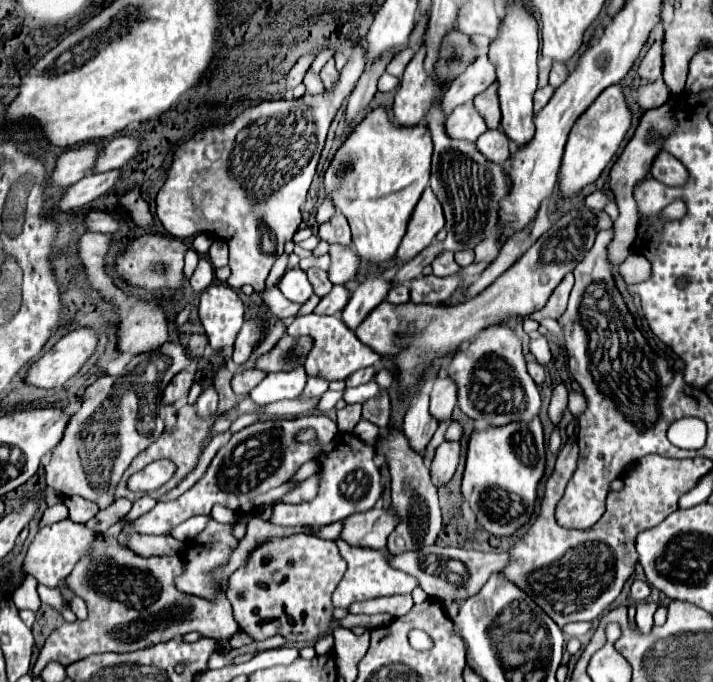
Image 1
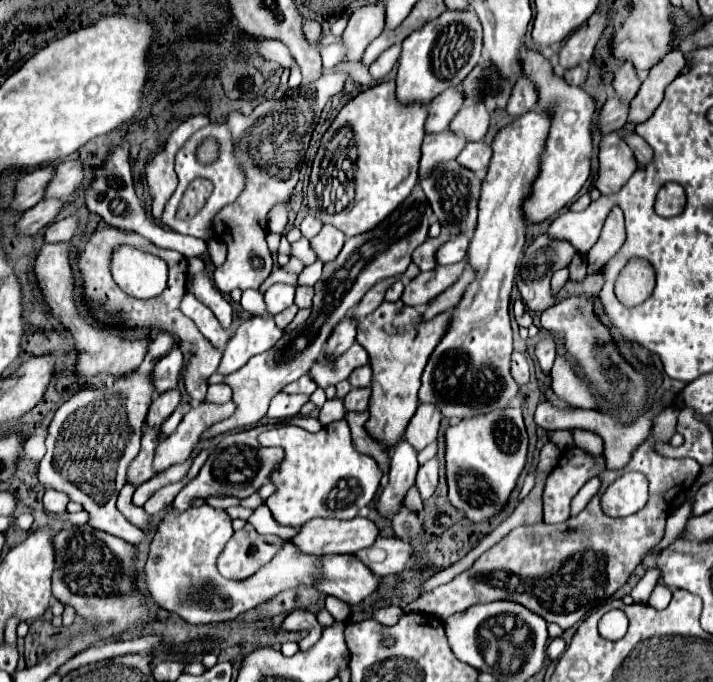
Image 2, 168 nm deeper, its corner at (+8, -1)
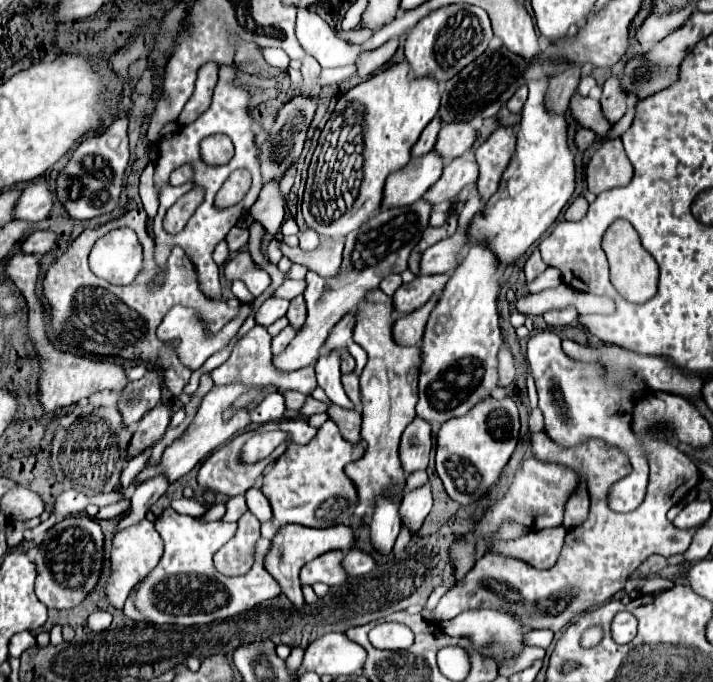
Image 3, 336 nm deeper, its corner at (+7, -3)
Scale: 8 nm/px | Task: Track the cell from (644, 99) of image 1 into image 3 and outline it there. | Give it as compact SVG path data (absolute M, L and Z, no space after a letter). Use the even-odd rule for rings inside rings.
M581 127L581 129L577 131L577 135L575 135L575 145L577 145L581 151L589 149L589 147L595 145L595 143L597 143L595 131L589 131L587 127Z

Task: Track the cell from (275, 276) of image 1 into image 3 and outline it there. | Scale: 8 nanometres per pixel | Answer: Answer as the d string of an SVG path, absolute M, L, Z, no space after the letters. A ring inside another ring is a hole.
M267 183L261 189L259 199L255 201L255 205L251 207L251 215L255 217L255 221L259 221L265 231L275 237L277 231L281 229L283 223L283 199L279 195L279 185L277 183Z

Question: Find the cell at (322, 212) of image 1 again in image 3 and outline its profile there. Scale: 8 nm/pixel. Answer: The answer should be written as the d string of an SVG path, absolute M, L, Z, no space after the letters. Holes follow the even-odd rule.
M305 229L305 231L301 231L299 233L299 247L301 249L305 249L305 251L311 251L313 247L317 247L319 245L319 233L317 231L313 231L313 229Z

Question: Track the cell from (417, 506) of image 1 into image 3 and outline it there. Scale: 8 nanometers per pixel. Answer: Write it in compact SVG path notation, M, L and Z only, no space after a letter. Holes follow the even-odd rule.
M331 405L327 409L327 413L329 413L329 419L333 419L339 425L341 435L349 443L361 441L361 413L357 413L355 409L345 409L345 407L337 407L337 405Z

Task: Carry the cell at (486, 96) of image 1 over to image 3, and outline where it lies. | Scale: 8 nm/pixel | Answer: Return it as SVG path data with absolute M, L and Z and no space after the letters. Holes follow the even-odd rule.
M453 121L441 127L435 151L439 155L445 155L445 159L455 159L471 149L471 145L477 139L477 131L471 127L471 123L465 121Z

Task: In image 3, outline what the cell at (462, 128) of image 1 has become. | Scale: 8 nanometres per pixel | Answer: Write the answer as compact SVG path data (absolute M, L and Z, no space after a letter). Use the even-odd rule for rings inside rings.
M429 151L421 157L413 157L409 161L409 167L405 167L405 171L393 173L389 175L389 183L385 183L385 207L395 207L395 205L409 205L417 199L421 199L425 195L425 191L437 183L437 179L443 173L443 167L447 165L447 159L441 157L437 151Z

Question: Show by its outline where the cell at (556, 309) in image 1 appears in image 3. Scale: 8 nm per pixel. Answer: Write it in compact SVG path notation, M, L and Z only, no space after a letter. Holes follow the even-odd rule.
M549 267L543 275L539 275L535 281L527 284L530 293L538 293L540 290L547 288L554 288L557 285L561 285L563 279L561 279L561 271L555 269L555 267Z

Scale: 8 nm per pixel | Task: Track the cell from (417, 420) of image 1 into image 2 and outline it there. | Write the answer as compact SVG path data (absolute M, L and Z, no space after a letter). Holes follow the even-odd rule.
M402 439L390 457L390 471L388 471L388 483L384 485L378 501L376 501L376 511L384 519L392 519L408 495L410 487L414 485L414 477L418 471L418 461L416 461L416 451L412 445L408 445L406 439Z

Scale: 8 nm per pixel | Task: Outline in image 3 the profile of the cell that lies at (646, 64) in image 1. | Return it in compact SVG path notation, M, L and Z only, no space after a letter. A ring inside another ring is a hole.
M609 77L603 85L603 95L601 95L601 107L605 111L605 117L615 123L625 115L627 103L629 103L631 95L627 91L623 91L619 77Z

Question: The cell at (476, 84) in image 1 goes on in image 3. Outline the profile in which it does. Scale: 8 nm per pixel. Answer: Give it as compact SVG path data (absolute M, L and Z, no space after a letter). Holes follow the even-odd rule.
M437 115L421 133L419 137L419 143L413 145L413 157L415 155L423 155L425 151L431 151L435 147L435 141L437 141L437 135L439 135L439 129L441 129L441 117Z

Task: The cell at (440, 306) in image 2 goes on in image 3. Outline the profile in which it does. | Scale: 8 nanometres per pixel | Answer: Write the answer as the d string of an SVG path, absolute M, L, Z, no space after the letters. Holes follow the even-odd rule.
M433 295L433 299L429 299L429 303L425 303L425 307L419 307L413 313L401 315L397 319L397 323L393 325L393 335L397 339L397 343L405 343L405 345L419 345L425 333L425 325L427 319L431 315L431 311L435 309L439 297Z

